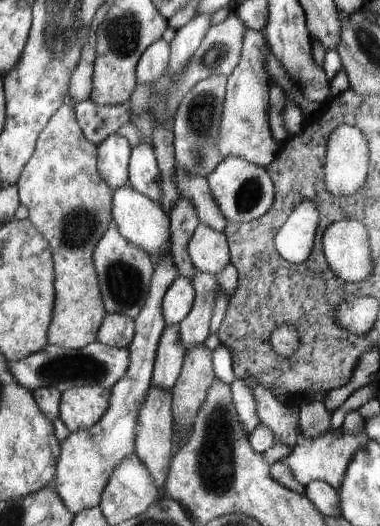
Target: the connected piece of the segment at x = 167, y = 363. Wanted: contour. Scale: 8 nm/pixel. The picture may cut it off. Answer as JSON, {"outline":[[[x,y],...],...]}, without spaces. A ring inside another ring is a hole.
{"outline":[[[164,325],[154,357],[152,385],[170,391],[182,371],[184,355],[186,352],[179,336],[178,325]]]}

